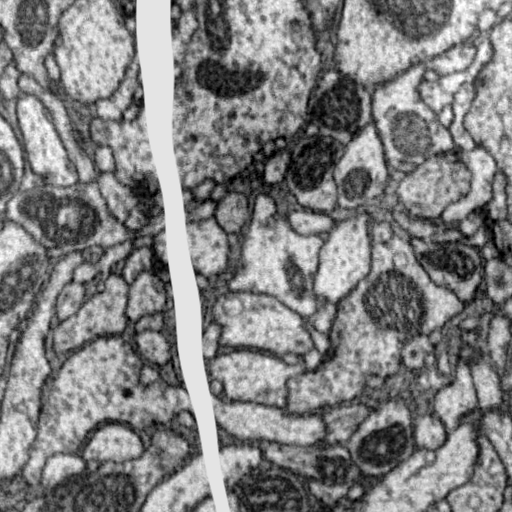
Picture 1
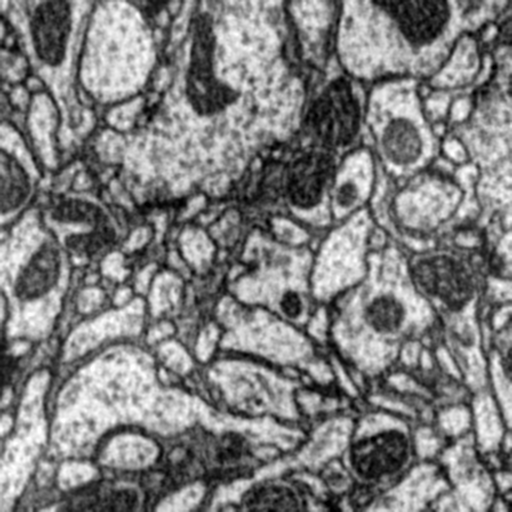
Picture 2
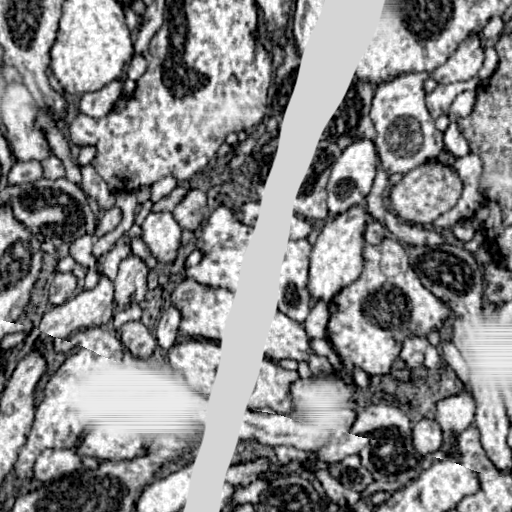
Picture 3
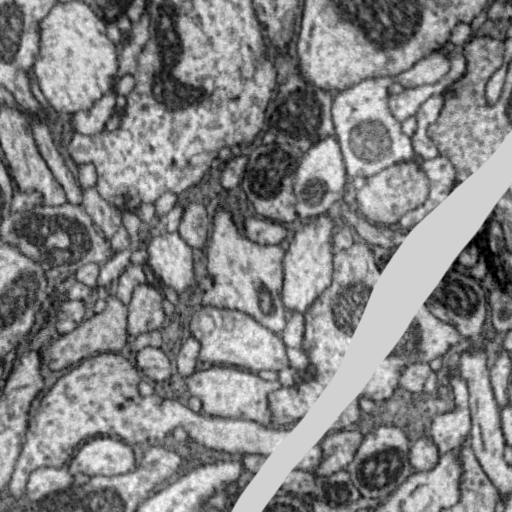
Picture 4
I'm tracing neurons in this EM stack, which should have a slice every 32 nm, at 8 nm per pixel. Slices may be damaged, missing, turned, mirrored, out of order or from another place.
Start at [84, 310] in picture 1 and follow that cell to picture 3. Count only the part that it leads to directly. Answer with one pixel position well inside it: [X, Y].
[90, 308]

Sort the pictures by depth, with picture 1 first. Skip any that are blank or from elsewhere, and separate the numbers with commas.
1, 4, 3, 2

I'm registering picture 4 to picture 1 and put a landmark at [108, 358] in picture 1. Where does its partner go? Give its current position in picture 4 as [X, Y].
[105, 373]

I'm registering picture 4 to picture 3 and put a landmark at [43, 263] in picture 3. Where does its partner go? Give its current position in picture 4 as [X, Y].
[51, 290]

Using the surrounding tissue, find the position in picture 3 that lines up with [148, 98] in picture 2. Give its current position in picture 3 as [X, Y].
[122, 86]

